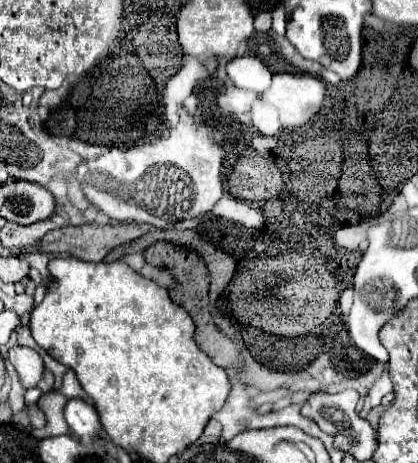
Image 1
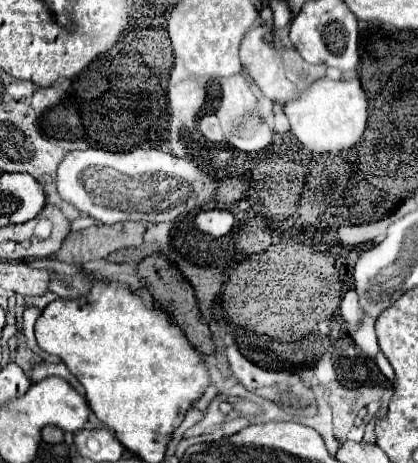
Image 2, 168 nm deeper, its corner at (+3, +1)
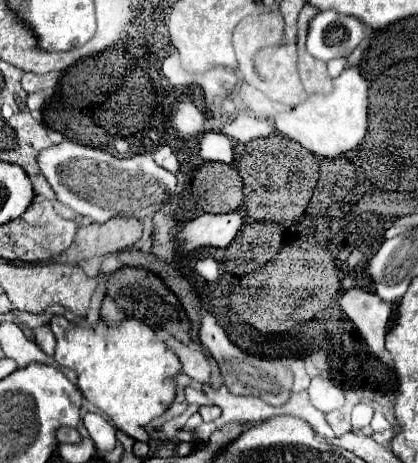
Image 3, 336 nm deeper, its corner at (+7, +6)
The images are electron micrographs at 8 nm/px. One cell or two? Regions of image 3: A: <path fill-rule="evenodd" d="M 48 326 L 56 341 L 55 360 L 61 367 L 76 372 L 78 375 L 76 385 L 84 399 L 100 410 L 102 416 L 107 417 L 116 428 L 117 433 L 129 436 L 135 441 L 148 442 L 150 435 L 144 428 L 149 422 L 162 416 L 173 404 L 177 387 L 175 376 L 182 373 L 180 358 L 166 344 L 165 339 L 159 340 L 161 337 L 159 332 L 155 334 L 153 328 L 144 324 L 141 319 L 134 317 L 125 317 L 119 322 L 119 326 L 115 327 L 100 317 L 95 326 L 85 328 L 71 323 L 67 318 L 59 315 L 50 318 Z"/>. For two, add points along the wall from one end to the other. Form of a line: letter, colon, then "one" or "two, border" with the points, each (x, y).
A: one

